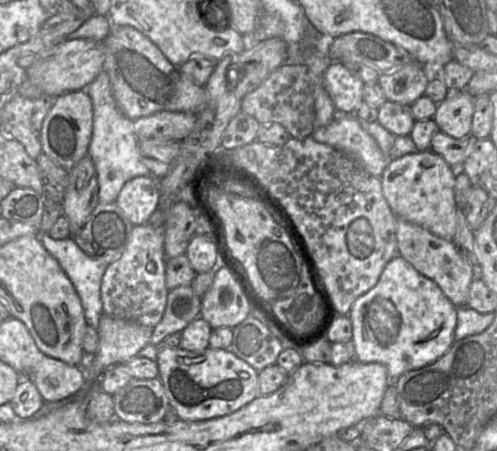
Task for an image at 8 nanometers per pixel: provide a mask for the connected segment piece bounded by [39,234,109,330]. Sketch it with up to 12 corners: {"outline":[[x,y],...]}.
{"outline":[[72,236],[39,237],[72,282],[87,325],[98,330],[109,264]]}

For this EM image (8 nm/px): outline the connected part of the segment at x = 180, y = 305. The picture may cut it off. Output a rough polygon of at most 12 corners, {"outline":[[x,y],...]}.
{"outline":[[191,285],[168,291],[151,343],[181,332],[200,316],[201,298]]}

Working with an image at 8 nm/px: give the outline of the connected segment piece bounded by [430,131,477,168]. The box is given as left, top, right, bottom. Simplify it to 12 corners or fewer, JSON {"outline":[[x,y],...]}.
{"outline":[[438,131],[430,150],[453,168],[470,155],[471,135],[456,139]]}

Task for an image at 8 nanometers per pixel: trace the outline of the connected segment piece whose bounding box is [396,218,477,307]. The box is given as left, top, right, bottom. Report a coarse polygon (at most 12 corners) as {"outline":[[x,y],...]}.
{"outline":[[400,218],[399,255],[466,306],[477,268],[453,242]]}

